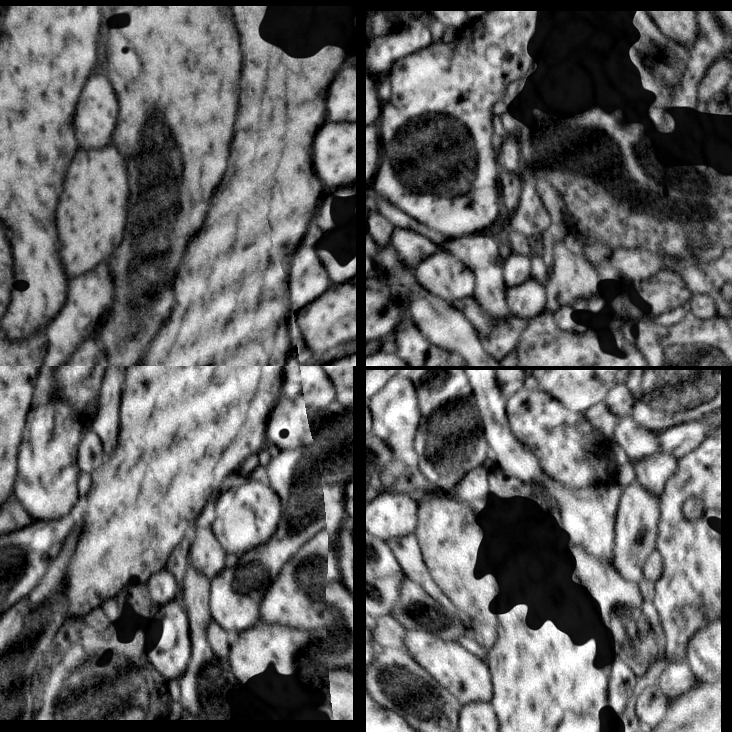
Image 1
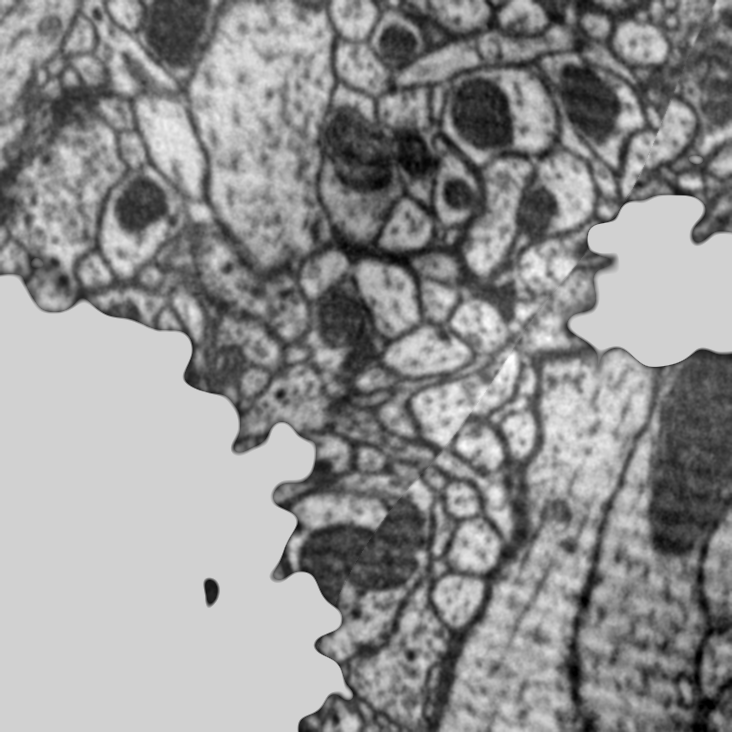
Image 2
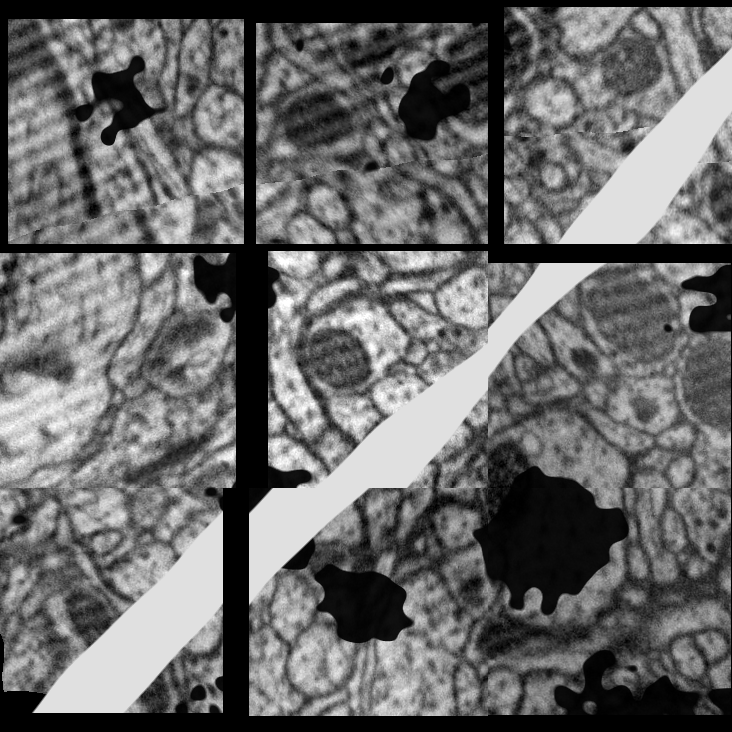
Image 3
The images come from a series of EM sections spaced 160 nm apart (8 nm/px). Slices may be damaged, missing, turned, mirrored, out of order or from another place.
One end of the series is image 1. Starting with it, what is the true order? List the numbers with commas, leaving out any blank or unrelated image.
1, 2, 3

